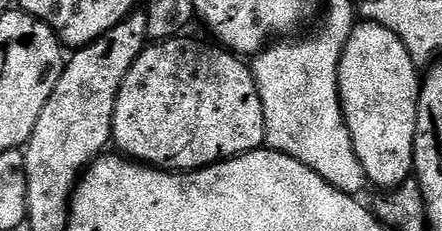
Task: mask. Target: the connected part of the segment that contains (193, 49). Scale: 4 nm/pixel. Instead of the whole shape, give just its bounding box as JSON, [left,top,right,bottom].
[112,37,266,171]

